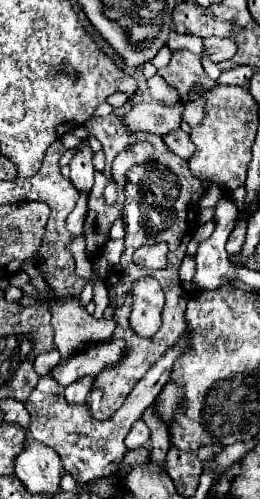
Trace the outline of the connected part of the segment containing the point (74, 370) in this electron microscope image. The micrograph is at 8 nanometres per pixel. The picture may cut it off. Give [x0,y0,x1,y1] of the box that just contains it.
[51,341,123,387]

